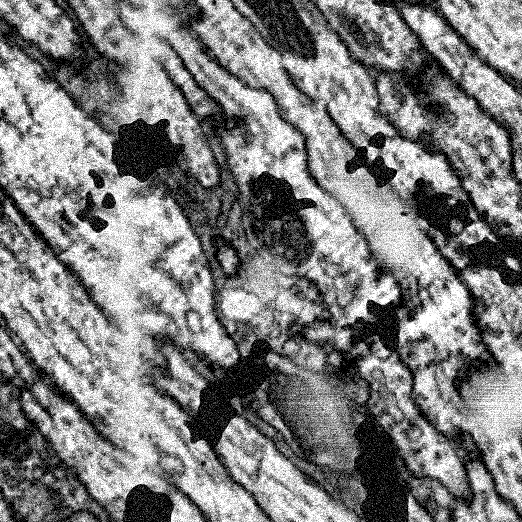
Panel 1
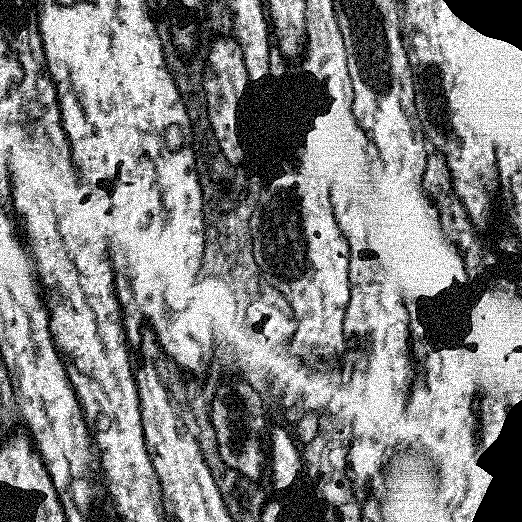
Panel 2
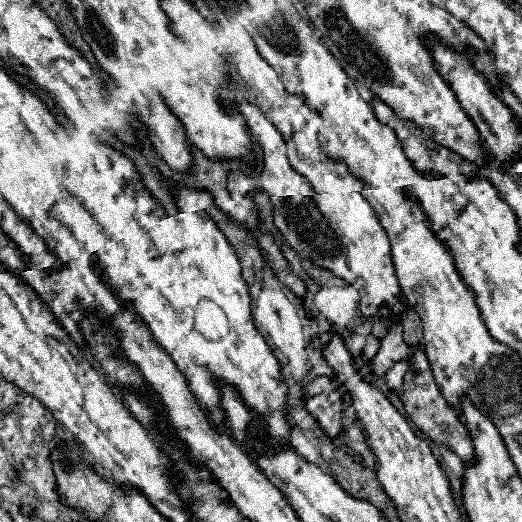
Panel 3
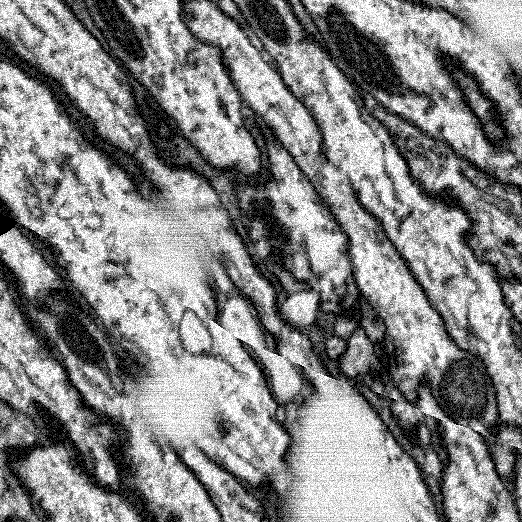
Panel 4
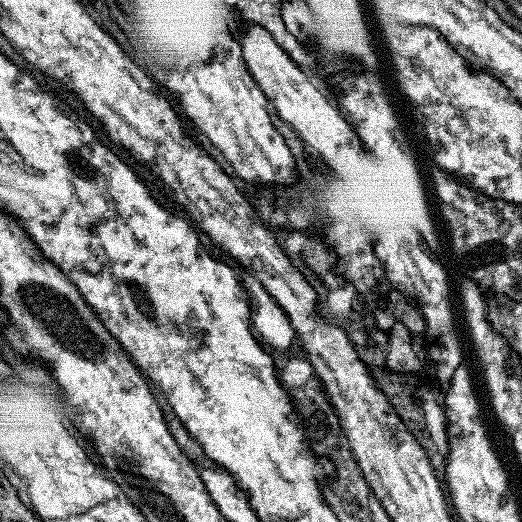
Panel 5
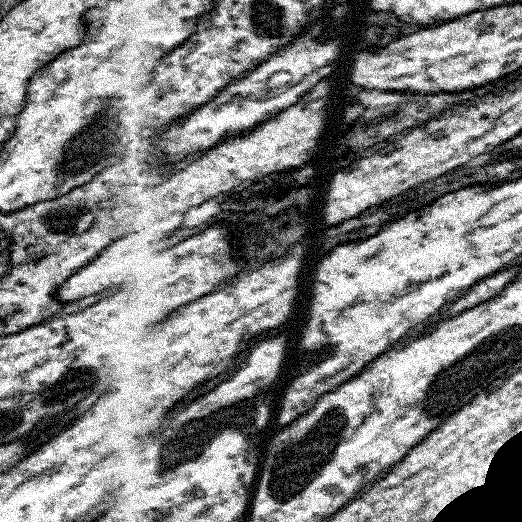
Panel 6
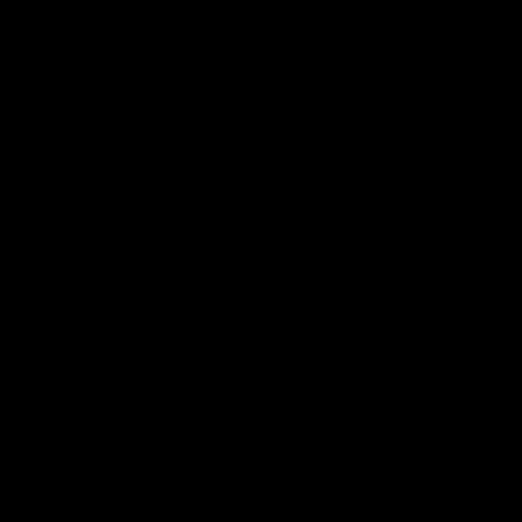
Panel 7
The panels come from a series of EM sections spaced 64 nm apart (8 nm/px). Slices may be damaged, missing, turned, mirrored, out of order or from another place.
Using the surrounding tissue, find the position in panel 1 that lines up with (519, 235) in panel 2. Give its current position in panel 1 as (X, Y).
(493, 122)

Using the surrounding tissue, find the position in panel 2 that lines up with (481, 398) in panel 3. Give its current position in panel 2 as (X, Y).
(382, 480)

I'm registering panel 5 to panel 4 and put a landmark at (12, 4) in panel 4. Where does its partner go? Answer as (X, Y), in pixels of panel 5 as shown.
(30, 7)

